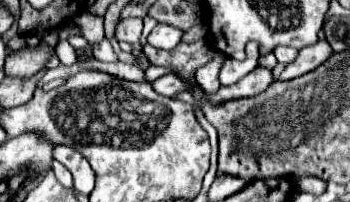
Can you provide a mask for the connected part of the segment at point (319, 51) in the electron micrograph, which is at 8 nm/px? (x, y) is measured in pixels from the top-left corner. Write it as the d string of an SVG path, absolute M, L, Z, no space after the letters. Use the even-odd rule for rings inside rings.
M319 40L317 44L309 46L309 48L303 48L297 56L295 62L291 62L289 66L285 66L283 74L281 74L281 80L291 80L295 76L301 76L301 74L307 74L311 70L315 70L319 64L327 62L327 58L331 58L333 50L331 50L331 44L327 40Z

